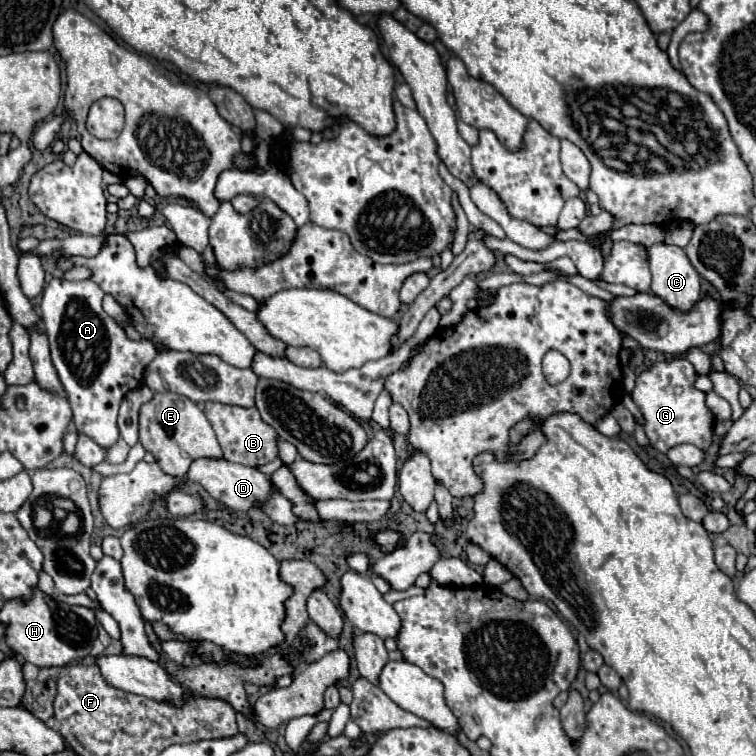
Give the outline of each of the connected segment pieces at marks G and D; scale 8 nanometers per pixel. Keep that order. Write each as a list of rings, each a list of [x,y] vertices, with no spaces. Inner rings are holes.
[[[685,359],[657,363],[637,377],[631,397],[645,417],[645,433],[651,445],[661,453],[667,453],[671,447],[681,443],[707,449],[713,441],[713,415],[705,407],[705,393],[693,389],[695,379],[697,375],[693,365]]]
[[[197,459],[191,463],[187,479],[199,483],[211,497],[221,501],[223,505],[235,509],[235,511],[251,511],[255,509],[265,497],[271,497],[273,487],[265,473],[261,473],[255,467],[245,467],[239,463],[231,463],[227,459]]]

